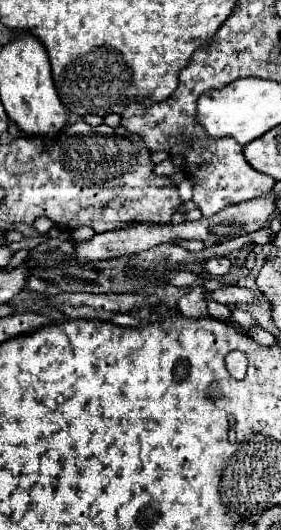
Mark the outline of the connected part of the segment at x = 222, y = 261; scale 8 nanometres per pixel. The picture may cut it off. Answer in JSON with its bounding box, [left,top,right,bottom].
[205,257,231,277]

